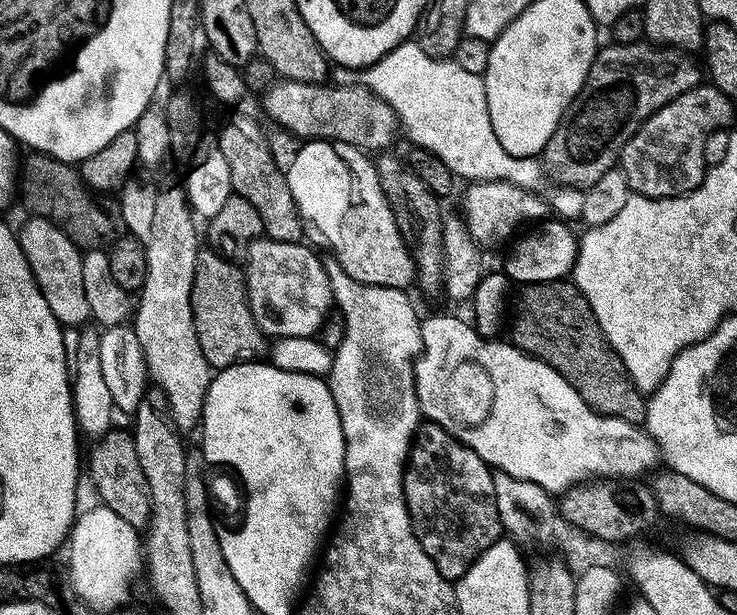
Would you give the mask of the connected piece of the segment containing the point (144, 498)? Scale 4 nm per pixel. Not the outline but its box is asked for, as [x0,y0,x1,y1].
[86,435,150,529]

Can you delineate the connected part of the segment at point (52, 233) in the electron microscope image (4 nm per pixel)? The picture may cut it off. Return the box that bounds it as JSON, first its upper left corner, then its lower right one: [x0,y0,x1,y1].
[18,216,89,326]

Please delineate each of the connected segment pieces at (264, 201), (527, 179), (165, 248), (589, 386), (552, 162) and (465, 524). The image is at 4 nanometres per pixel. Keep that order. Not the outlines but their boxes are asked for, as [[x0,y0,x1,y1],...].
[[218,116,306,242],[330,42,545,190],[118,115,214,434],[511,279,648,425],[546,42,702,190],[403,427,503,563]]

